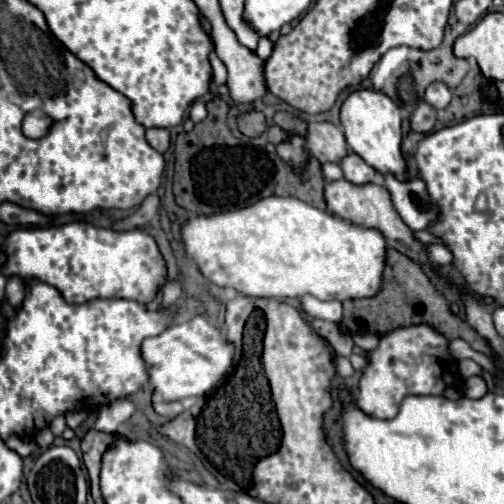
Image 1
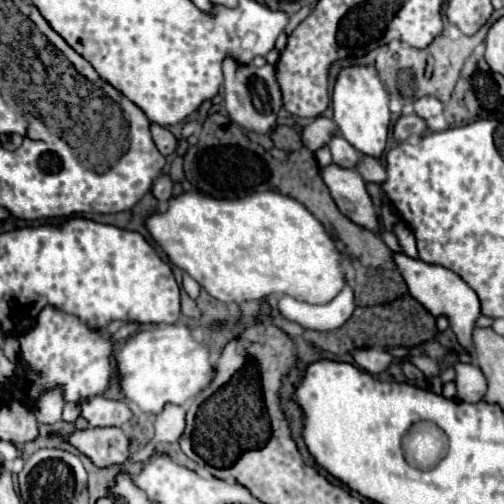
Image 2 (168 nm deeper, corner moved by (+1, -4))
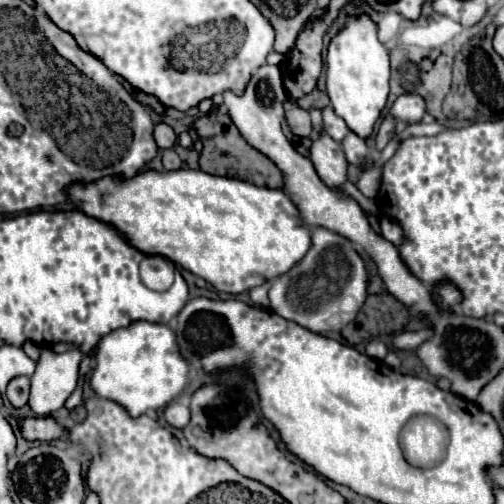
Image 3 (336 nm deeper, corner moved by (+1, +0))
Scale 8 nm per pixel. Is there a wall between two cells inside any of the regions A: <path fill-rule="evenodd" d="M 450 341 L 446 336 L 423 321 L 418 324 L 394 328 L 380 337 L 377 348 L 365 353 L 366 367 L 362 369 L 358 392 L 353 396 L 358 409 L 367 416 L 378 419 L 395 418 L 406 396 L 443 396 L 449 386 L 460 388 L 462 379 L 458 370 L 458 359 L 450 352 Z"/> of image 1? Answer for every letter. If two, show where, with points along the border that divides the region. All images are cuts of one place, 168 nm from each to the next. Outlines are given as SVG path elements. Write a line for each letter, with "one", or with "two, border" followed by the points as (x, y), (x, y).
A: one

